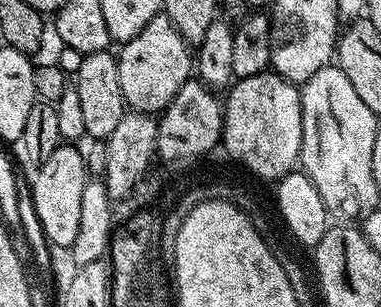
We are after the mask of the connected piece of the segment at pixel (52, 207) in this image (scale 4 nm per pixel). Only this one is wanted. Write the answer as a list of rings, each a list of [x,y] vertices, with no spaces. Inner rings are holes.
[[[65,141],[55,149],[55,153],[51,153],[51,157],[47,157],[47,161],[40,163],[36,171],[37,176],[33,179],[31,198],[34,201],[35,213],[38,214],[45,239],[50,248],[69,249],[78,234],[83,189],[86,180],[90,178],[85,159],[76,145]]]

